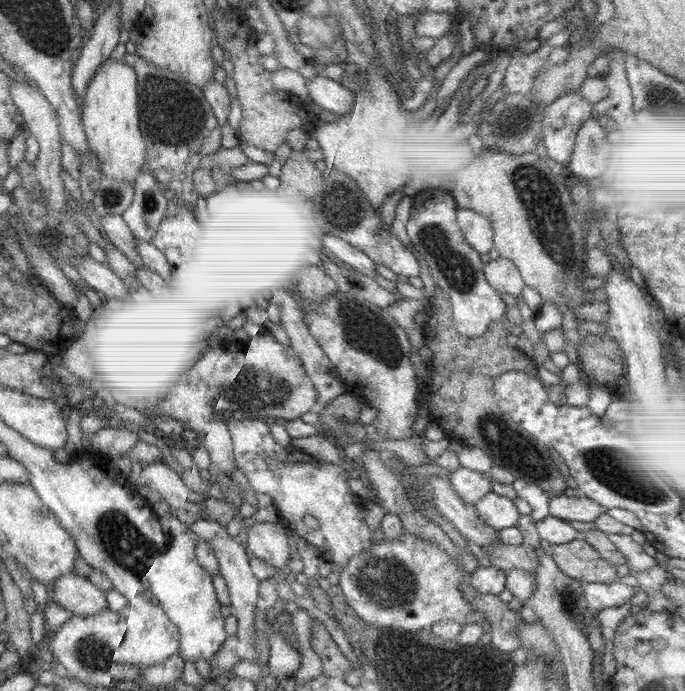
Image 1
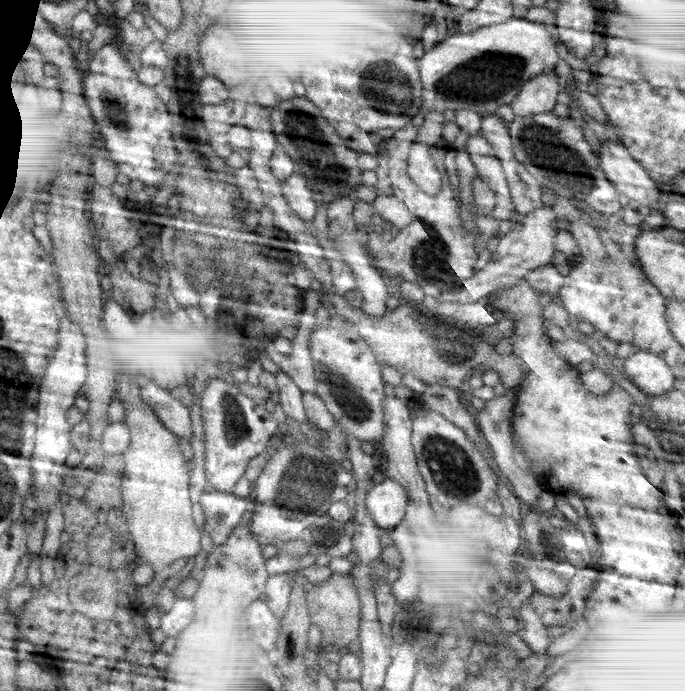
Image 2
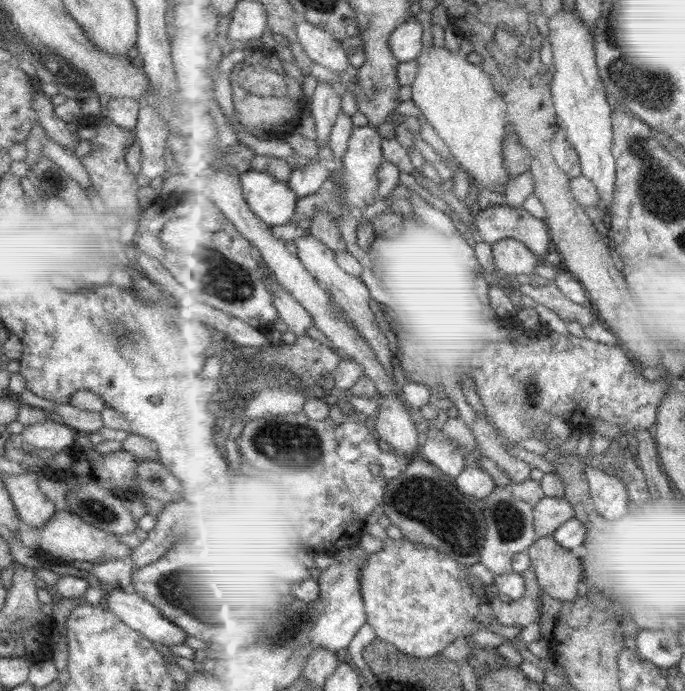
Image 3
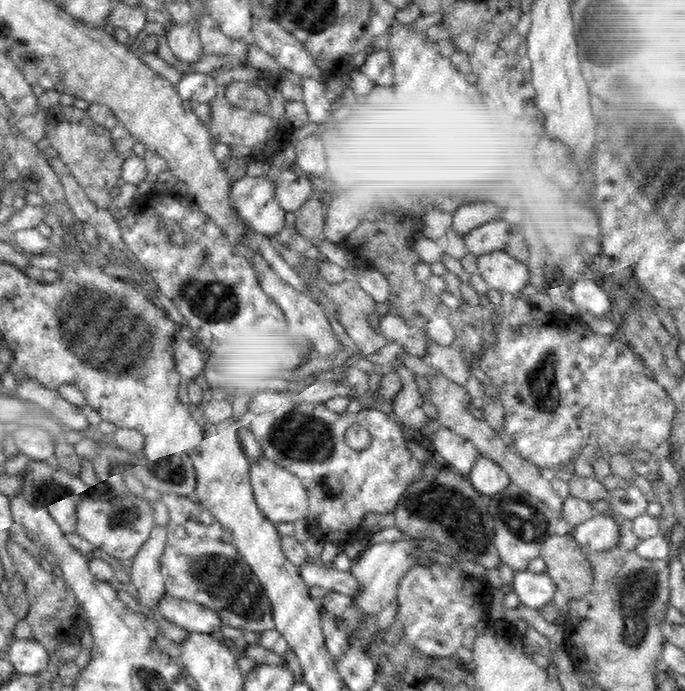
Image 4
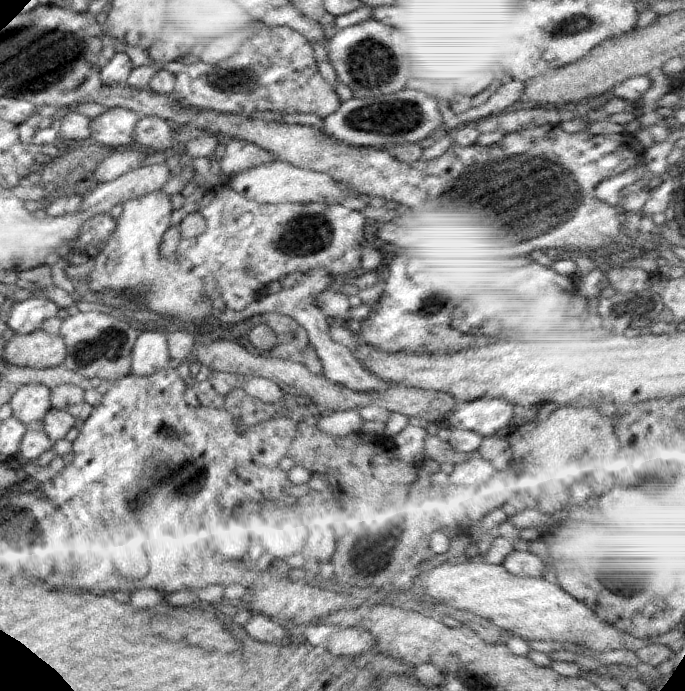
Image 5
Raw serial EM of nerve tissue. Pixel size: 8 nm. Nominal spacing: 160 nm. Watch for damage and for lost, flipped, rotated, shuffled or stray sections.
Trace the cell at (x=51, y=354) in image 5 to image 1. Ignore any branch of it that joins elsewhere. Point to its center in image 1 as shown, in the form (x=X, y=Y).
(x=578, y=560)

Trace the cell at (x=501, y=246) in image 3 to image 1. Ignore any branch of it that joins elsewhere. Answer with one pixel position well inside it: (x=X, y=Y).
(x=500, y=273)

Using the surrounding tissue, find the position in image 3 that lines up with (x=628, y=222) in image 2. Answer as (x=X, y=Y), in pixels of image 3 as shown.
(x=106, y=561)

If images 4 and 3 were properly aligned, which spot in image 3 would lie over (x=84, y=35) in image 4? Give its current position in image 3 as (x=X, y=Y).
(x=102, y=37)

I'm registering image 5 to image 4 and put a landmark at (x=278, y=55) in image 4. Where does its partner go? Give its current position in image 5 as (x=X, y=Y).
(x=611, y=504)

